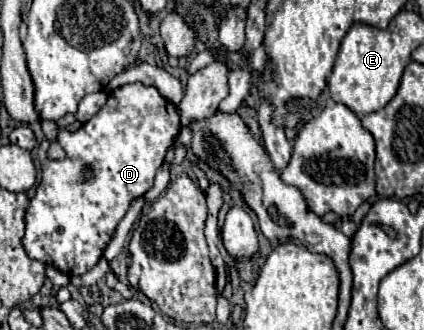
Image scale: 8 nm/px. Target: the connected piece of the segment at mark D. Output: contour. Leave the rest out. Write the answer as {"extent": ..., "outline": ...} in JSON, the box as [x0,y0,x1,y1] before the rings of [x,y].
{"extent":[24,82,180,276],"outline":[[[142,82],[124,84],[116,88],[106,104],[86,122],[80,130],[58,132],[58,144],[64,148],[64,160],[48,160],[46,150],[50,146],[48,140],[42,140],[38,146],[38,160],[42,164],[42,180],[36,188],[34,198],[26,208],[26,234],[24,234],[24,250],[30,258],[42,260],[68,276],[86,274],[90,268],[98,264],[108,246],[114,228],[124,218],[126,210],[136,198],[142,198],[152,186],[156,170],[164,164],[164,156],[168,148],[180,134],[178,108],[168,102],[158,88],[144,86]]]}

